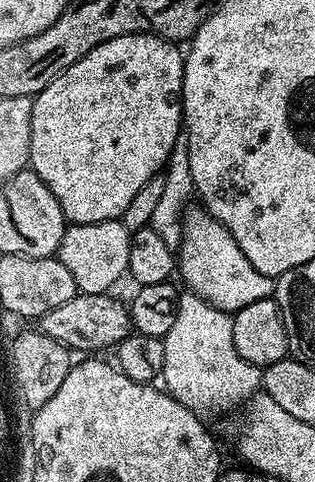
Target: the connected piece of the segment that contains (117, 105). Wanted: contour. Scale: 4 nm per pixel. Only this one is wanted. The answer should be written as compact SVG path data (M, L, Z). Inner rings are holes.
M127 34L114 40L106 40L95 46L82 60L70 64L42 93L32 98L32 119L30 120L30 156L28 166L54 192L54 200L62 208L65 219L72 224L98 224L119 219L126 212L130 202L152 177L159 175L168 165L168 158L176 141L182 136L182 84L184 83L184 54L177 43L159 38L156 34Z

